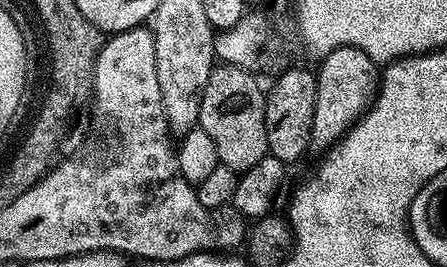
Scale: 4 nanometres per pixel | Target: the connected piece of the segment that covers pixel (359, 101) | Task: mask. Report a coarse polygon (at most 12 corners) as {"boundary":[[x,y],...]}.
{"boundary":[[352,46],[321,57],[310,143],[330,150],[370,111],[380,68]]}

